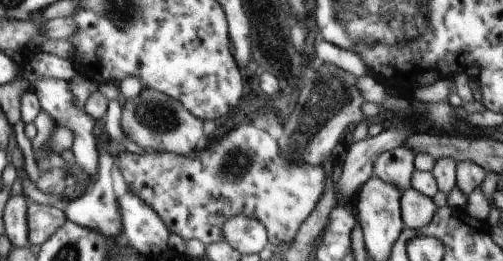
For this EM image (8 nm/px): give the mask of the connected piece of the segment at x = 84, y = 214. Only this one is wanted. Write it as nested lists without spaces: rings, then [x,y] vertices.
[[[105,118],[98,120],[103,126],[102,133],[97,137],[99,165],[101,166],[98,181],[91,185],[81,196],[63,205],[62,209],[68,220],[72,220],[81,226],[92,229],[92,231],[99,231],[101,234],[113,238],[118,237],[118,235],[124,235],[124,217],[122,217],[122,209],[120,209],[120,203],[118,203],[120,197],[116,196],[114,187],[112,187],[112,173],[110,171],[112,171],[112,167],[116,163],[116,158],[112,153],[108,153],[108,149],[106,149],[106,143],[111,139],[104,129],[105,120]]]

